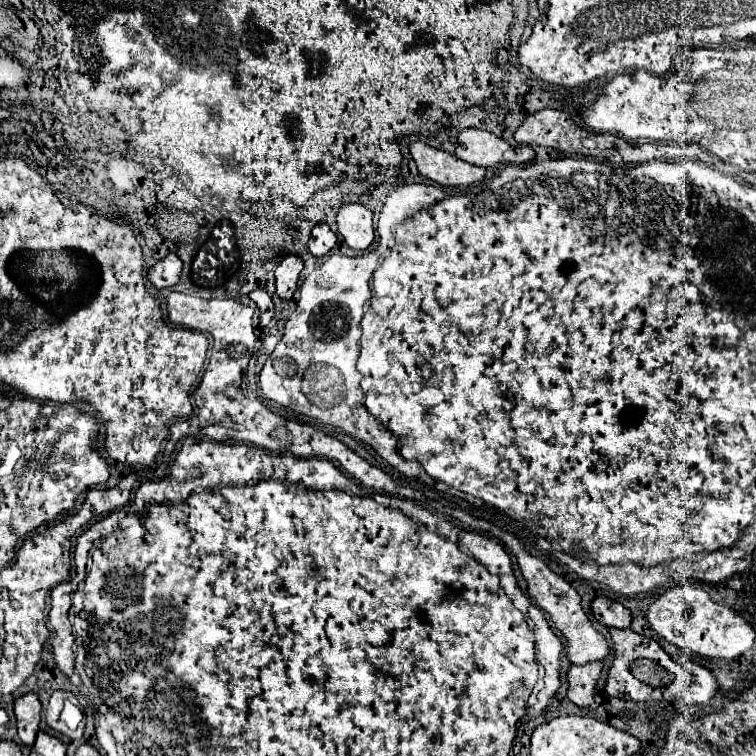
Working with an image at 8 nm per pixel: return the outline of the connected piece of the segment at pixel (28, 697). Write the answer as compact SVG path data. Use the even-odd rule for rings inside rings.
M24 694L14 700L14 714L18 720L18 736L24 744L32 746L38 734L38 724L42 716L42 704L36 694Z

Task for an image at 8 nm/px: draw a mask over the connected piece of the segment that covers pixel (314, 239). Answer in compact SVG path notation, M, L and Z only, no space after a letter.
M320 222L320 224L316 224L312 228L312 236L308 240L308 248L310 248L310 252L314 256L324 256L336 246L336 242L338 242L336 234L328 228L328 224Z

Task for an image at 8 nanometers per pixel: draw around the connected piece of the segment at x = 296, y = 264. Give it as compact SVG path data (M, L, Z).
M286 256L276 268L276 294L284 300L290 300L296 284L298 284L298 274L302 270L302 260L298 256Z

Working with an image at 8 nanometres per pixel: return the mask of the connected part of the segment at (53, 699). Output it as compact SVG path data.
M58 690L50 696L50 704L48 704L48 710L46 710L46 720L48 724L56 722L60 718L60 712L62 712L62 706L64 706L64 700L72 700L76 704L76 698L70 694L70 692L64 692L64 690Z

